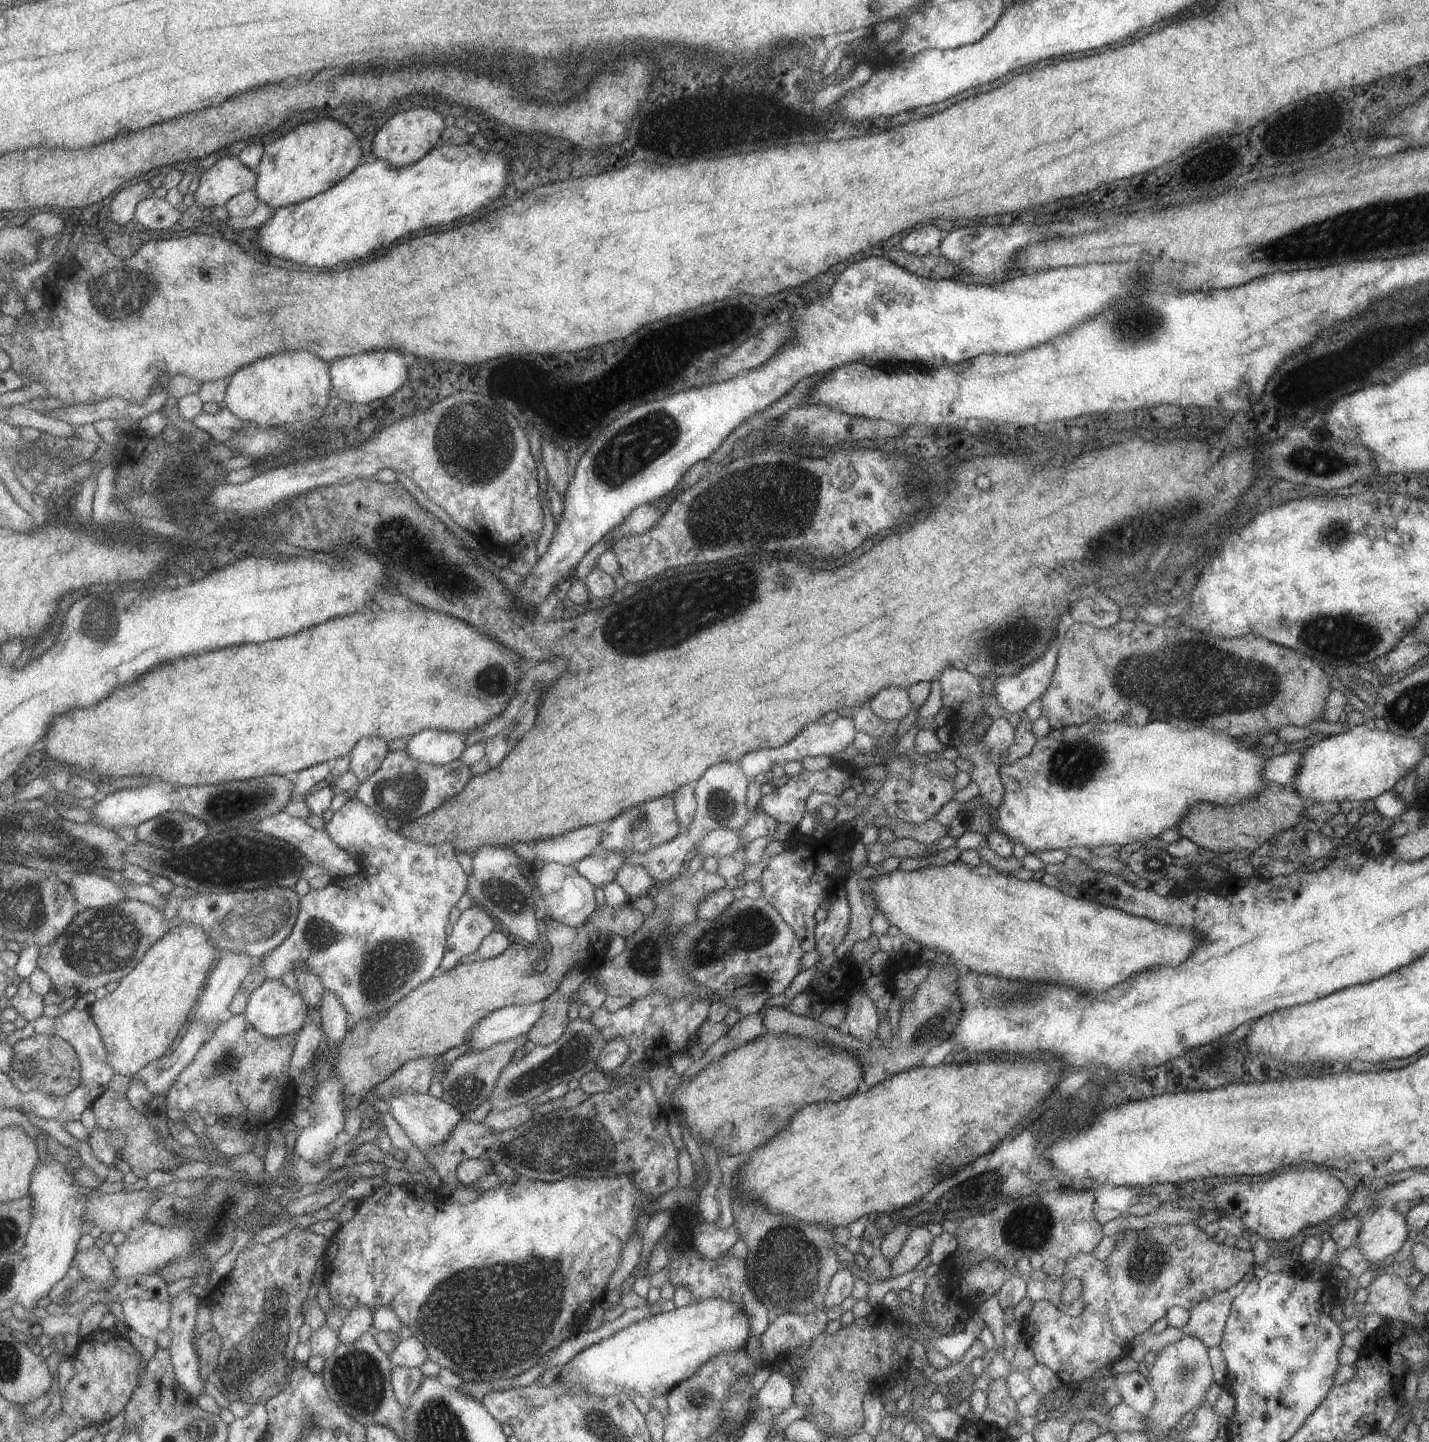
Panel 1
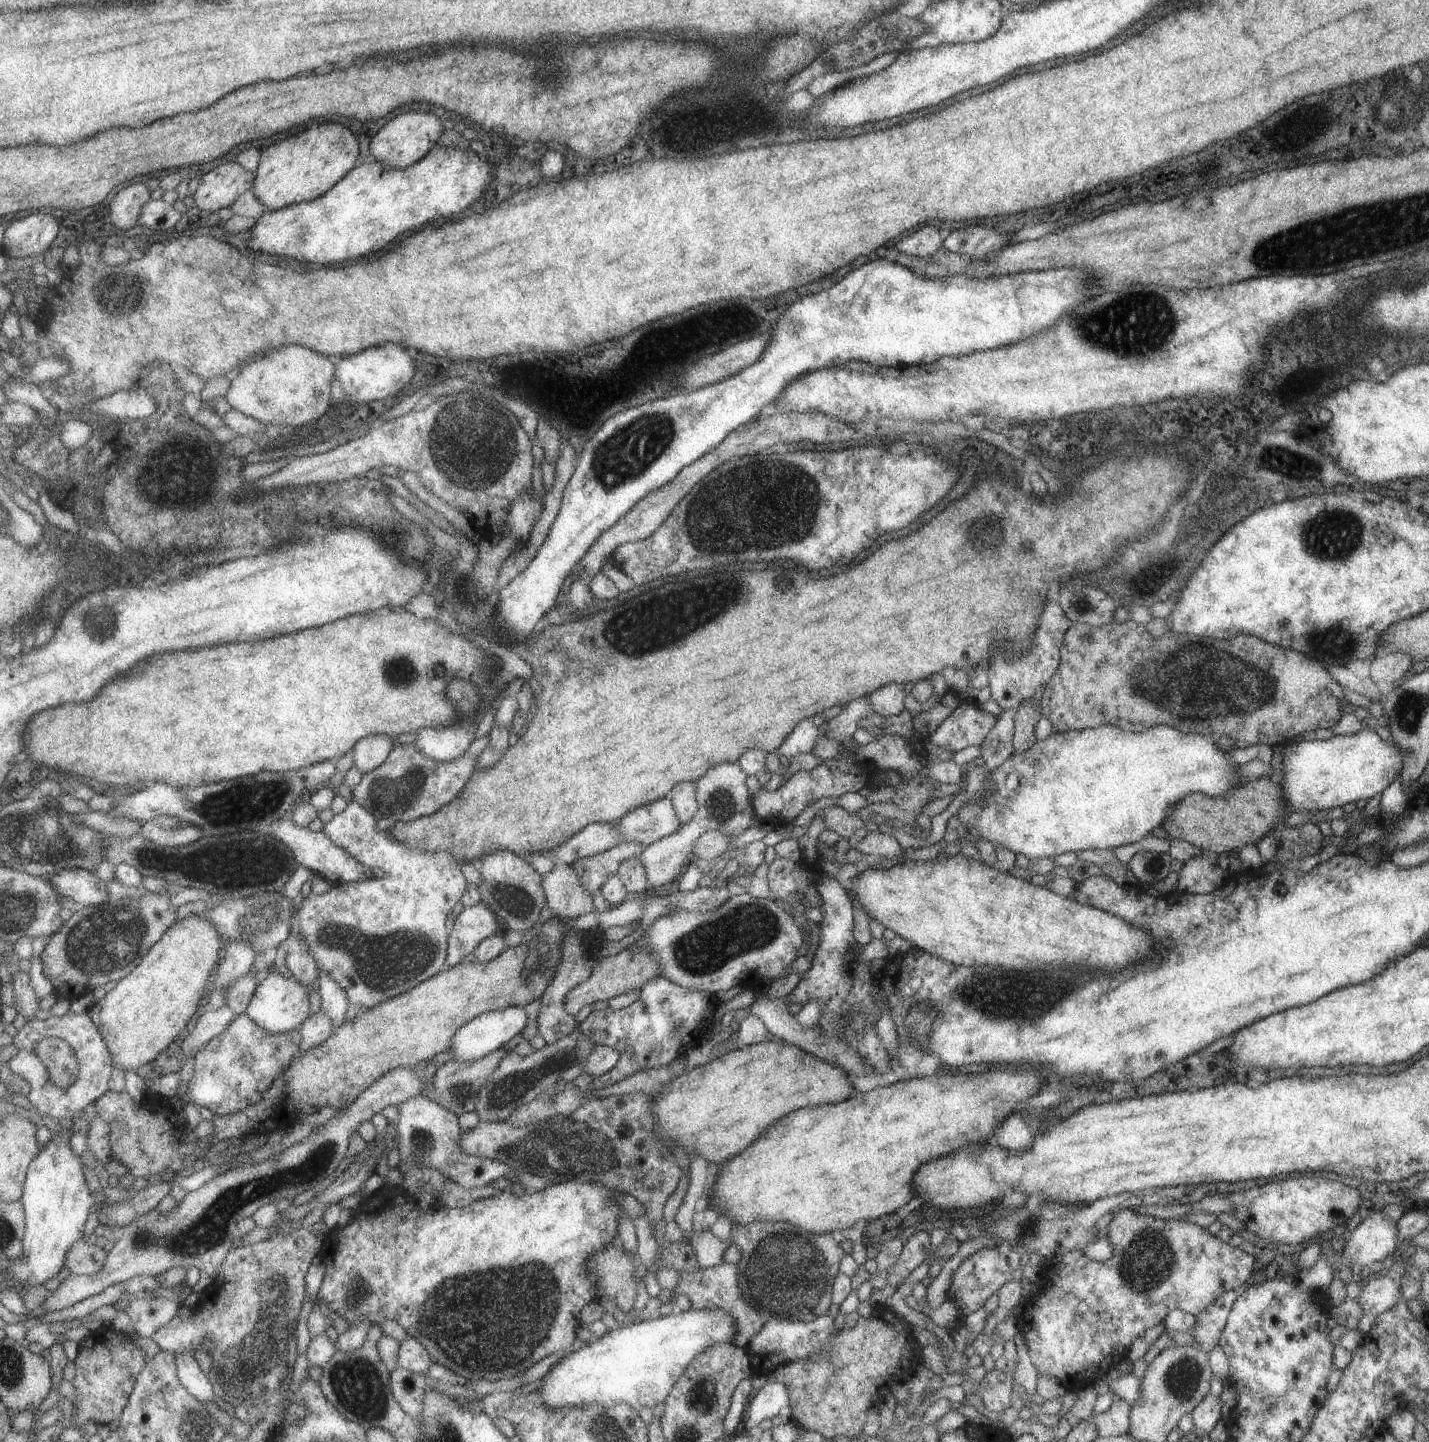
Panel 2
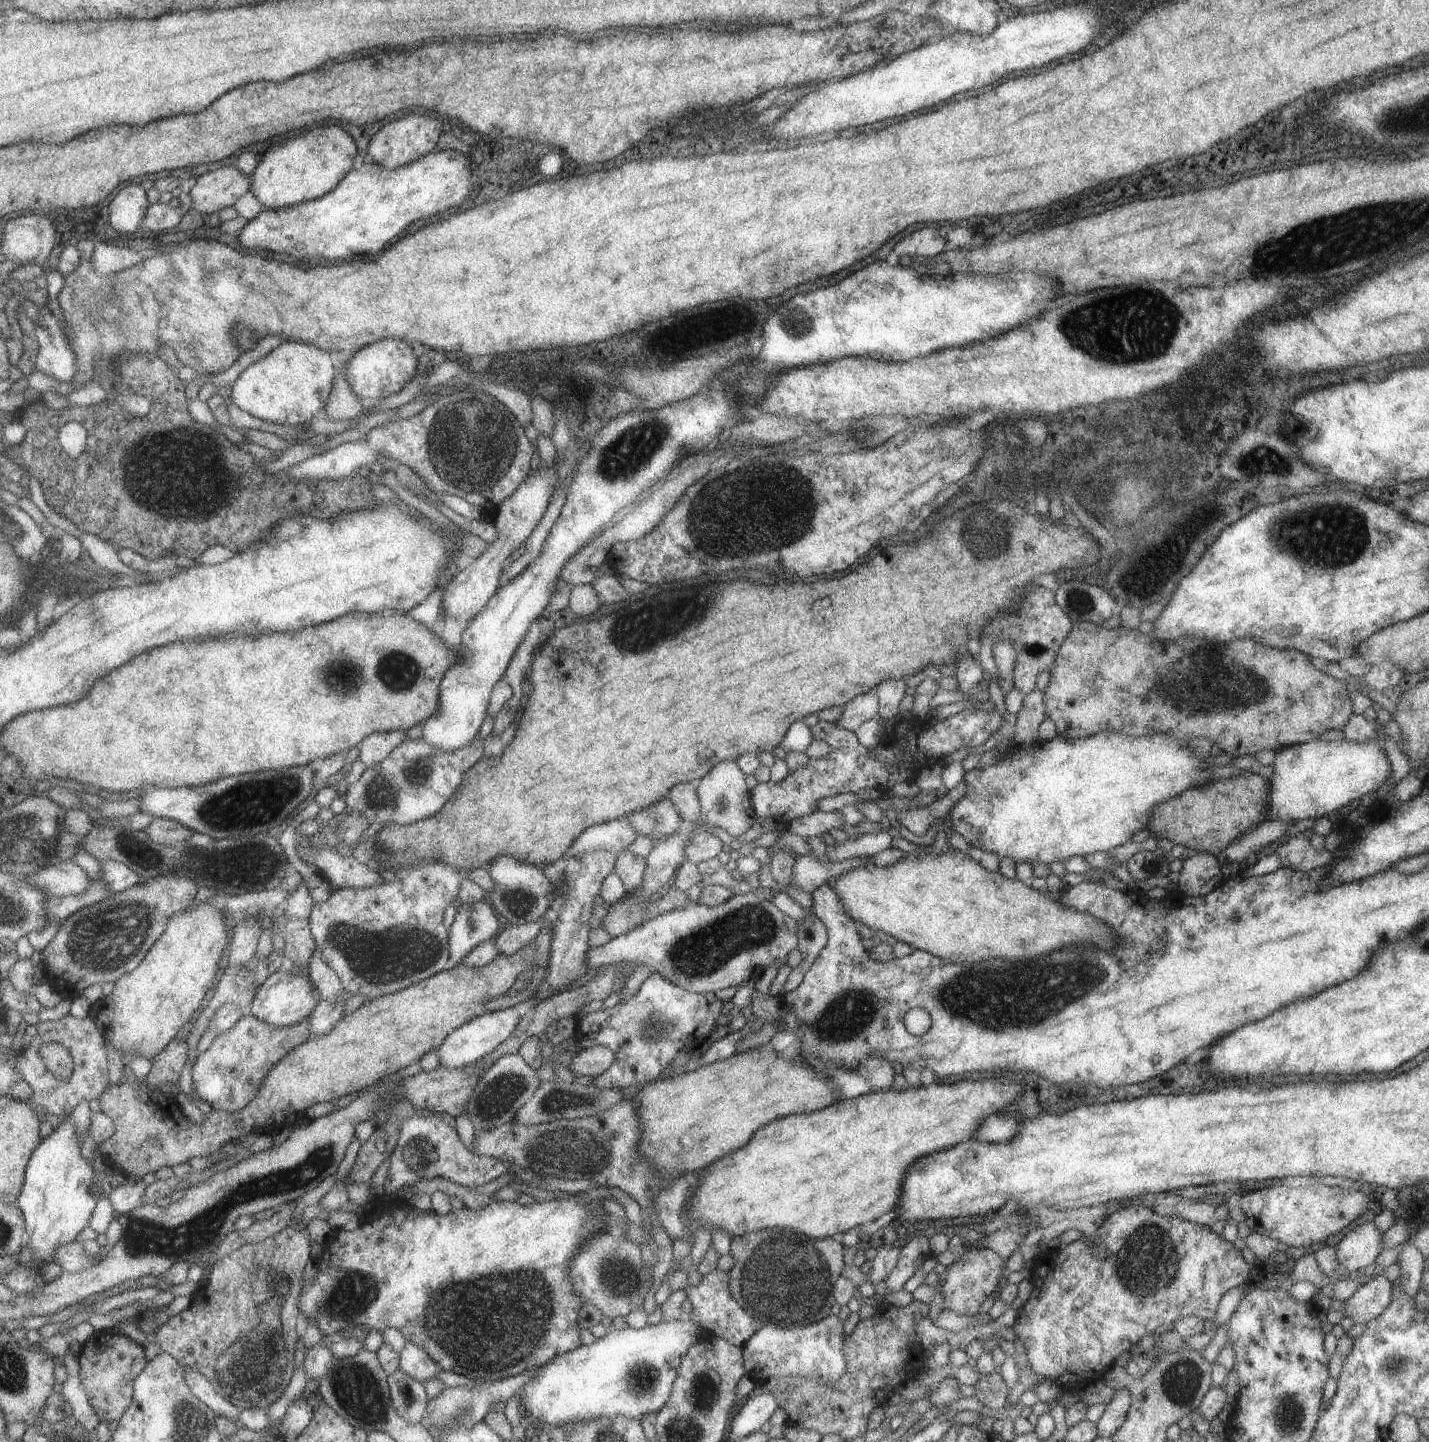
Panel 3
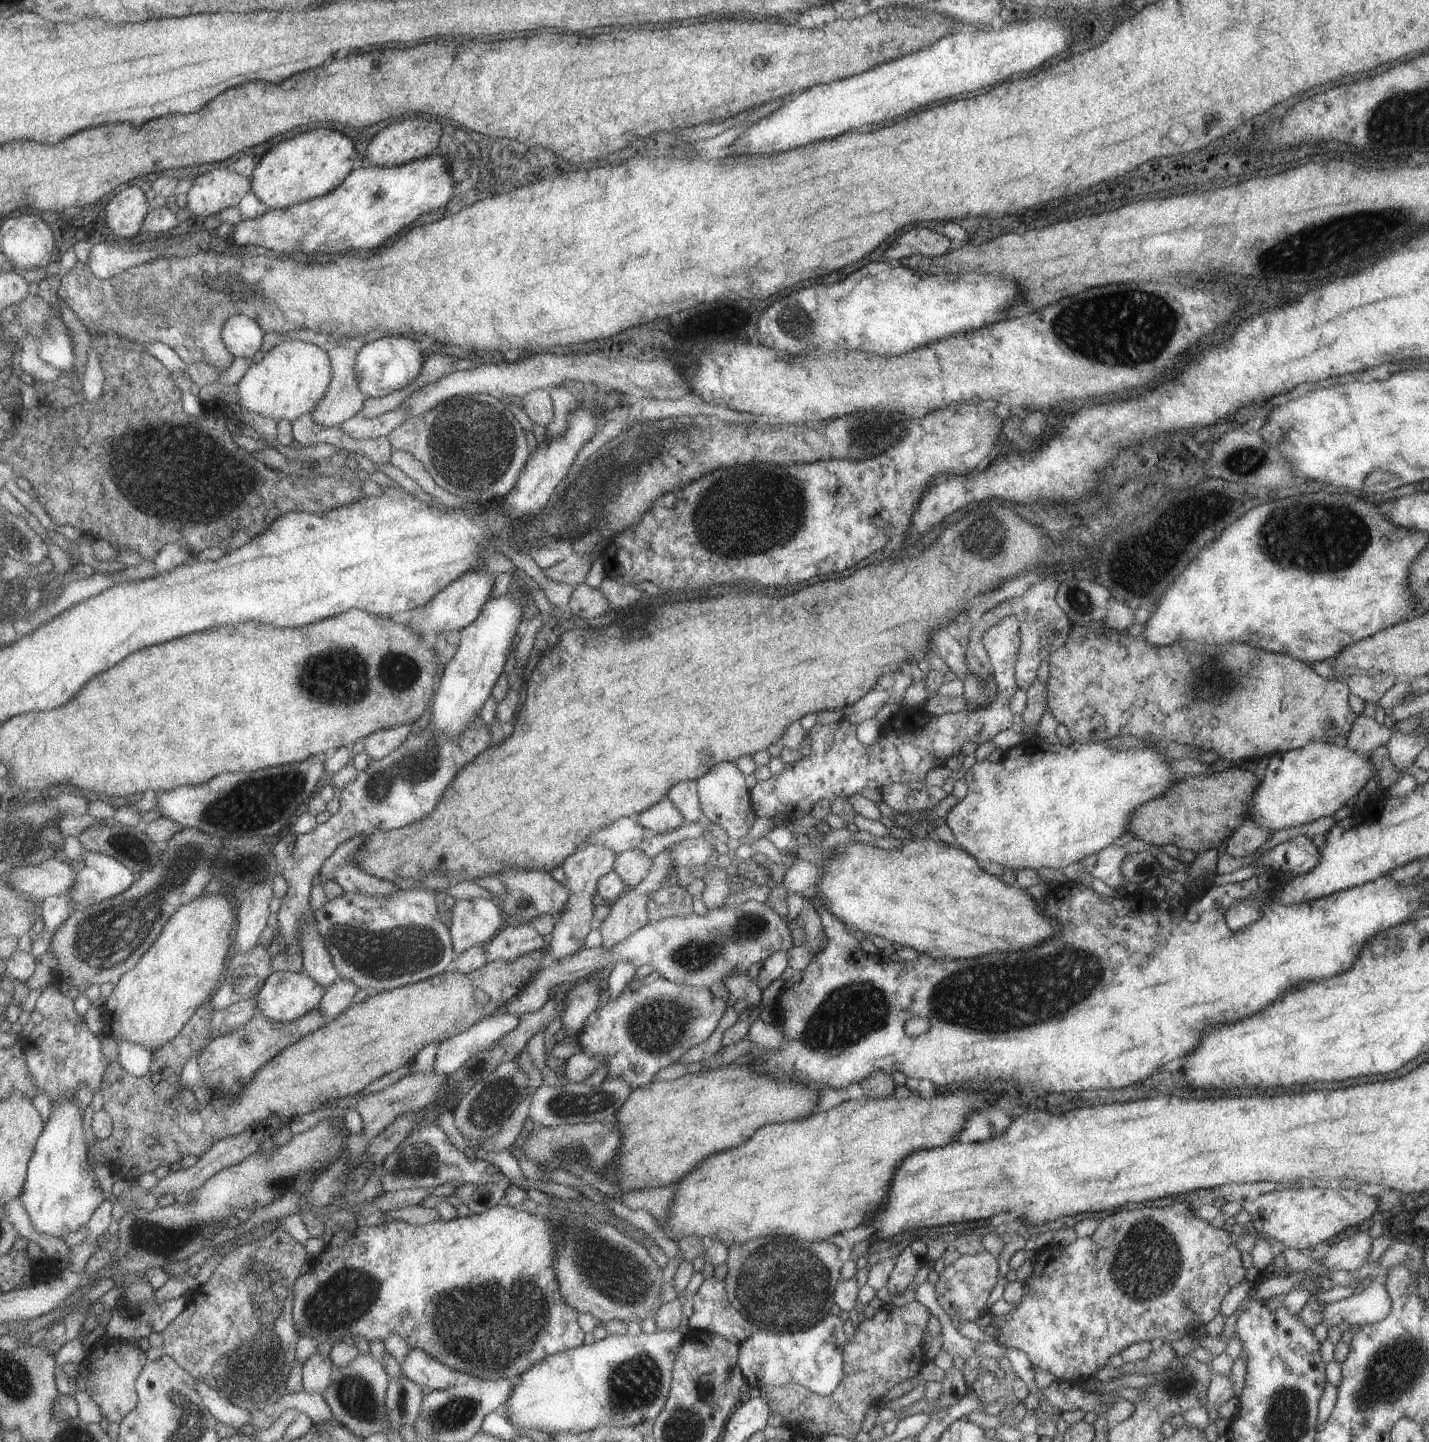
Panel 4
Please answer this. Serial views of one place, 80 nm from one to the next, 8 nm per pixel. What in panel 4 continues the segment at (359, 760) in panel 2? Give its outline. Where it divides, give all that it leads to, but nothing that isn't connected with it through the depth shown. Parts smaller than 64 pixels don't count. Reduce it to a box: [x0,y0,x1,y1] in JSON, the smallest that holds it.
[363,723,411,759]

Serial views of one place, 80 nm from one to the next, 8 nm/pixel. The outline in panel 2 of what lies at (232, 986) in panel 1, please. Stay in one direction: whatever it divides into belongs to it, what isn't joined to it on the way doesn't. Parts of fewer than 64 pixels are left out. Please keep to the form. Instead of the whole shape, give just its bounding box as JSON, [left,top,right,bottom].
[202,939,256,1010]

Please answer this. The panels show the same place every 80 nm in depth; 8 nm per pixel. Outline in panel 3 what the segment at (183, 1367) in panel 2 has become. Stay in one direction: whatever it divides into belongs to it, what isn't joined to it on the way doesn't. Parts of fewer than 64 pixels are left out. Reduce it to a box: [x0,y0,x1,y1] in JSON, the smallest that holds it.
[184,1368,239,1423]

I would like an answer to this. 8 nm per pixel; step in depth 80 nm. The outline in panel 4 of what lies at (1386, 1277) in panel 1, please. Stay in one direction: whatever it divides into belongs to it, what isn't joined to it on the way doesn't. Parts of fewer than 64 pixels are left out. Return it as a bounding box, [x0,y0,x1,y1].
[1321,1280,1391,1328]

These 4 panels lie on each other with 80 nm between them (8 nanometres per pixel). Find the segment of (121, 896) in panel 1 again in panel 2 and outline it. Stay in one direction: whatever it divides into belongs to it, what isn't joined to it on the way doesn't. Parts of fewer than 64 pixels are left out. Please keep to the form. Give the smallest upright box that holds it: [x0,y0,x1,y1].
[45,868,111,906]

